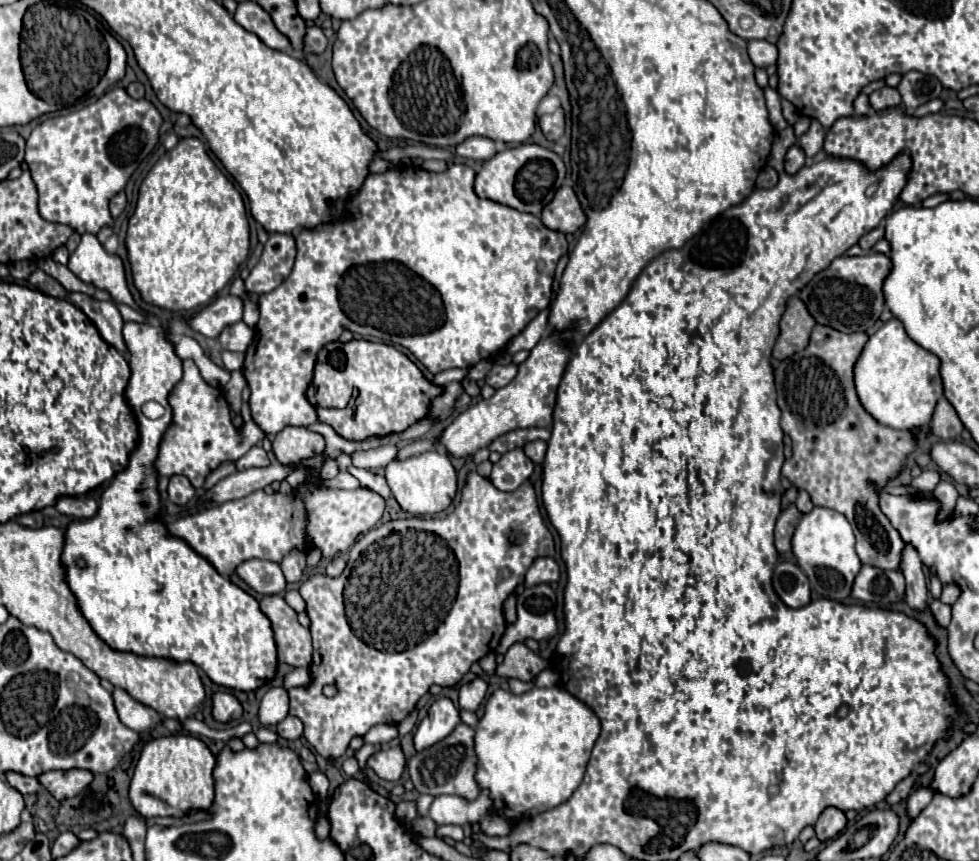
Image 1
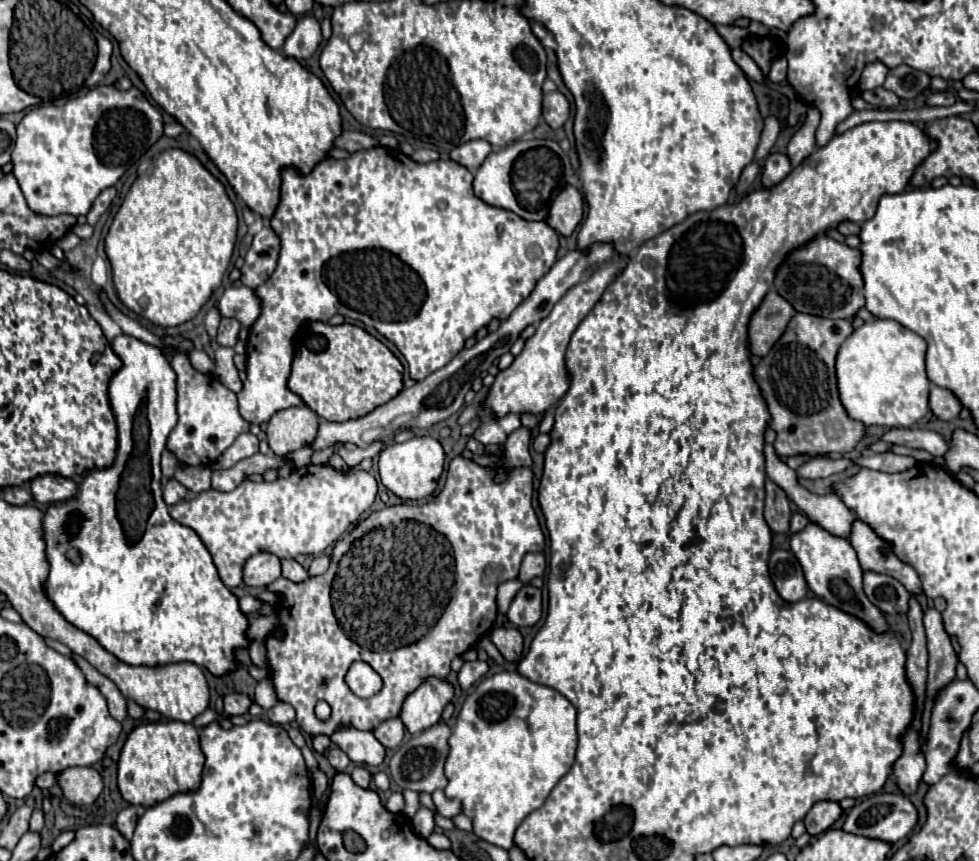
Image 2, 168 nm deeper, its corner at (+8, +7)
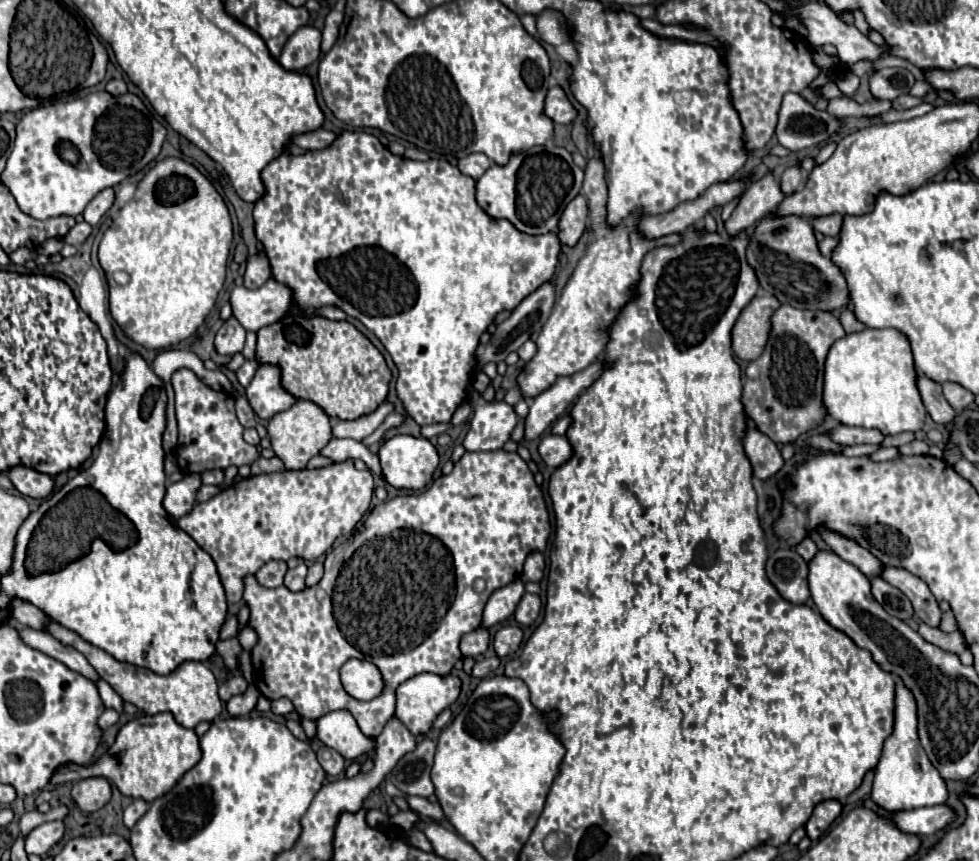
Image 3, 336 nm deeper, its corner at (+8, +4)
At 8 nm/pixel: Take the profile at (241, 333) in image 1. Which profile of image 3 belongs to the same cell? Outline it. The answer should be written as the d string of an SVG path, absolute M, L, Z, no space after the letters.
M228 318L222 328L216 332L216 340L214 340L214 346L220 354L226 354L226 356L232 356L236 352L242 352L244 348L244 336L246 336L246 330L240 326L240 322L236 318Z

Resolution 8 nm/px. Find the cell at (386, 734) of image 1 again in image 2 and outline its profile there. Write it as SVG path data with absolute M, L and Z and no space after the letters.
M398 717L396 719L386 719L378 729L374 729L374 735L384 747L392 749L392 747L398 747L404 739L404 725Z

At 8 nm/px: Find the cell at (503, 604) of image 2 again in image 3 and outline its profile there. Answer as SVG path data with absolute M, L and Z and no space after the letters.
M514 580L510 584L494 590L492 596L486 602L482 626L490 628L490 626L506 620L508 616L512 616L520 598L522 598L522 594L524 594L524 584L520 580Z

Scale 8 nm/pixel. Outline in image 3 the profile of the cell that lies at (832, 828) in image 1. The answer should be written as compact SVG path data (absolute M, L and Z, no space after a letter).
M824 800L814 808L814 814L810 816L810 820L806 822L806 832L810 840L818 840L828 826L840 816L842 812L842 804L838 800Z

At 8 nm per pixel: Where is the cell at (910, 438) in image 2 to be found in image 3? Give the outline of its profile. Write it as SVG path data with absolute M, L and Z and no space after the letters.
M840 426L836 428L830 438L838 444L882 444L884 434L880 430L866 430L866 428L850 428L850 426Z

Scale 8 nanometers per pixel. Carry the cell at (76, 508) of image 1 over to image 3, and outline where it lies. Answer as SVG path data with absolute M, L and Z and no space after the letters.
M14 466L8 472L8 478L12 480L12 484L16 486L16 490L22 496L30 496L30 498L36 498L36 500L48 498L52 494L54 486L56 486L52 476L36 472L36 470L26 468L26 466Z

